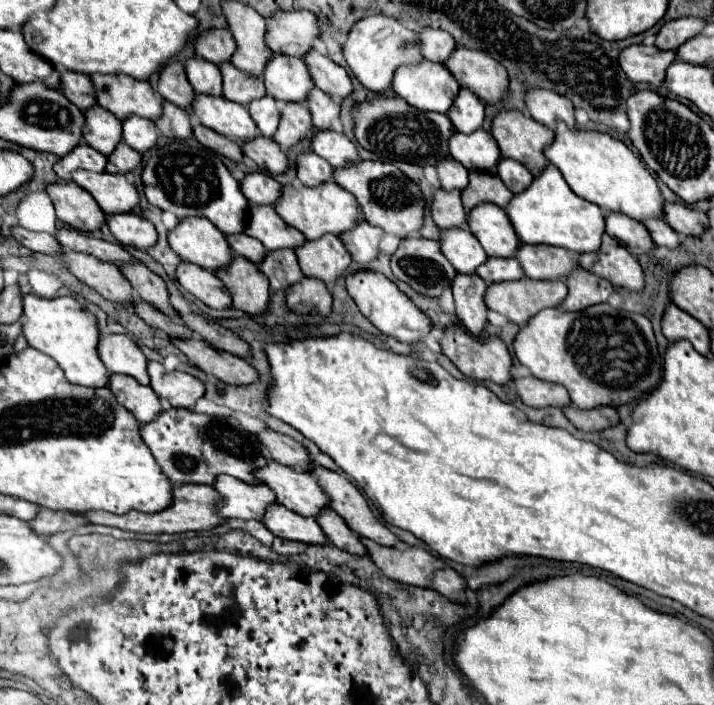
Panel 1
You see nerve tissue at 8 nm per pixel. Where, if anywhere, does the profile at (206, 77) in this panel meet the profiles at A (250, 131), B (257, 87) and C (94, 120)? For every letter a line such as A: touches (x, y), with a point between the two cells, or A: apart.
A: touches (210, 95)
B: touches (222, 80)
C: apart

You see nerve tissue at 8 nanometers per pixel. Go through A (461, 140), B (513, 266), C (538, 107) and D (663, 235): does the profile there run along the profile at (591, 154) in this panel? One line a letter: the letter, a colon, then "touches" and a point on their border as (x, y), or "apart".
A: apart
B: apart
C: touches (564, 124)
D: touches (653, 217)

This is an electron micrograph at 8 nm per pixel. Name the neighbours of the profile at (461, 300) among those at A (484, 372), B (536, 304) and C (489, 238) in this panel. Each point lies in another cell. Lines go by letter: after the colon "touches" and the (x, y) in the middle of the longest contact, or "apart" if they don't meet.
A: touches (467, 330)
B: touches (485, 298)
C: apart

